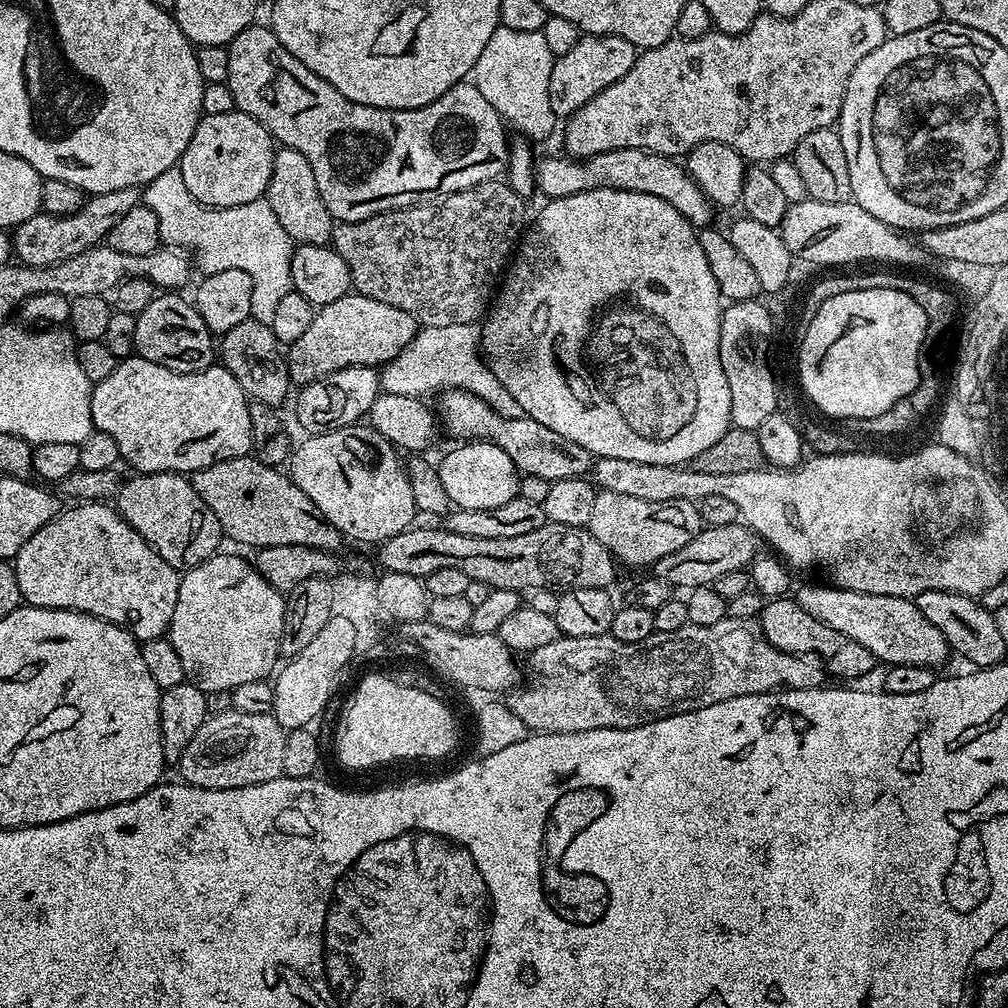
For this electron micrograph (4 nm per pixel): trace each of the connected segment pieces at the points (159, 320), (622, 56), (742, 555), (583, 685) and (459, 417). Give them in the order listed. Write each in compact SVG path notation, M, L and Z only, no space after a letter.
M158 294L136 317L134 326L135 355L146 358L150 362L158 362L158 366L166 366L166 370L175 372L197 372L213 367L214 333L202 322L195 303L191 299L183 300L180 294Z
M581 35L578 46L566 54L555 57L550 70L550 107L557 118L575 114L590 98L618 82L634 66L638 50L621 36Z
M743 522L726 526L704 526L697 536L690 538L690 542L682 546L682 550L674 554L666 554L666 558L658 561L654 566L654 576L666 581L676 590L711 586L721 574L730 574L730 570L747 569L752 561L761 555L761 552L760 535Z
M725 618L714 626L694 626L688 623L682 630L655 631L650 638L637 644L623 644L610 634L561 634L549 645L538 646L538 650L534 650L527 660L526 679L511 697L510 705L514 714L536 734L637 728L655 720L670 718L674 714L702 710L706 706L726 702L735 696L774 692L783 688L819 688L826 680L824 663L813 652L795 656L778 650L770 646L770 642L766 642L756 620L731 618Z
M448 390L443 393L443 396L444 416L442 412L442 420L443 423L444 420L448 423L448 432L453 436L453 441L488 440L494 446L502 446L502 450L506 450L506 454L510 454L510 462L514 462L514 466L523 475L533 476L534 478L546 478L550 482L561 480L562 478L578 478L579 476L587 477L589 475L590 465L594 460L592 453L587 452L582 446L578 446L578 442L570 442L566 438L562 438L562 434L554 434L554 430L550 430L550 426L542 426L542 422L531 420L529 416L523 414L519 416L498 414L489 404L477 400L469 392Z

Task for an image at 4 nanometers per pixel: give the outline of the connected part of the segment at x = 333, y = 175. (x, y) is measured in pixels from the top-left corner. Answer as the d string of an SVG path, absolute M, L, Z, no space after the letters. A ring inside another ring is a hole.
M260 22L253 23L251 28L242 30L242 34L238 34L238 38L231 40L226 47L230 54L230 74L227 86L230 94L234 94L236 108L250 114L250 118L262 122L262 126L266 126L266 130L272 135L273 141L277 145L298 150L298 154L302 154L302 158L306 158L306 162L310 162L310 170L314 170L314 179L318 182L318 194L322 194L322 202L326 202L326 210L330 210L333 221L358 222L362 218L370 218L374 214L382 214L395 208L409 208L412 204L422 204L433 198L470 190L482 182L495 180L505 175L510 147L510 138L504 134L504 132L506 133L506 123L498 114L498 110L494 110L494 106L490 106L490 102L486 102L482 90L478 90L478 86L474 83L461 82L450 86L450 90L446 90L446 94L442 94L442 98L434 98L434 102L430 102L426 106L406 110L375 108L347 100L342 93L334 90L334 86L330 86L330 82L318 78L318 74L314 74L309 68L302 66L302 62L298 62L298 58L294 58L294 54L290 54L290 50L286 50L286 46L282 46L282 42L278 42L271 27L264 25L263 28Z

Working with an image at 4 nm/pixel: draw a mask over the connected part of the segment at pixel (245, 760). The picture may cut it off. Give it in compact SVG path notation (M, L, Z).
M235 710L209 715L202 726L198 726L198 734L194 734L194 738L190 738L190 746L186 746L186 750L182 750L178 771L181 772L183 783L191 784L193 788L245 788L246 786L254 786L262 782L270 782L277 780L278 777L284 775L284 767L282 766L282 757L286 750L286 729L276 721L276 717L271 714L242 714Z

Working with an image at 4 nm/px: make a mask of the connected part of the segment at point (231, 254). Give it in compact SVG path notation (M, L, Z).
M174 167L158 174L158 178L154 178L149 184L143 185L142 203L150 210L154 210L154 214L158 217L158 234L161 245L171 245L177 250L193 248L196 251L194 264L195 267L197 264L201 268L201 273L221 272L231 268L246 270L246 274L250 274L252 279L251 319L271 322L279 300L286 298L286 294L293 291L290 278L290 258L294 241L286 234L286 230L282 230L282 222L278 222L274 210L270 210L267 199L261 198L254 202L246 202L246 206L234 206L233 208L208 208L205 204L199 204L190 194L190 190L186 190L186 182L182 182L179 167Z

